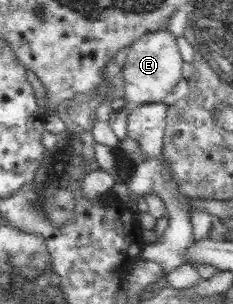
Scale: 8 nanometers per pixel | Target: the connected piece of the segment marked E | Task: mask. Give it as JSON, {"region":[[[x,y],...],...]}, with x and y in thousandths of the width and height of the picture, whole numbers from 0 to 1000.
{"region":[[[721,99],[631,109],[558,145],[545,184],[519,217],[528,243],[528,322],[541,355],[567,359],[639,339],[682,339],[777,263],[781,194],[755,145],[755,122]]]}

